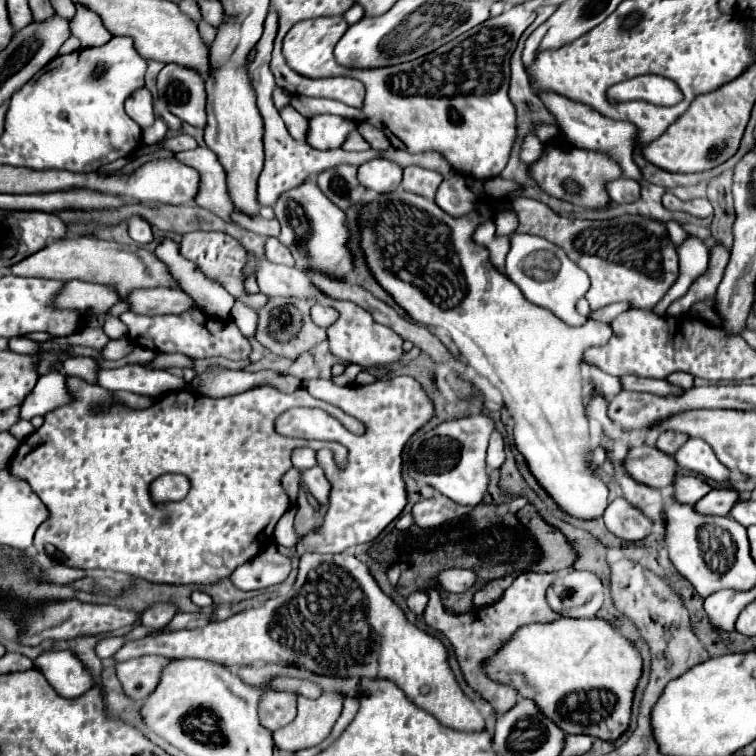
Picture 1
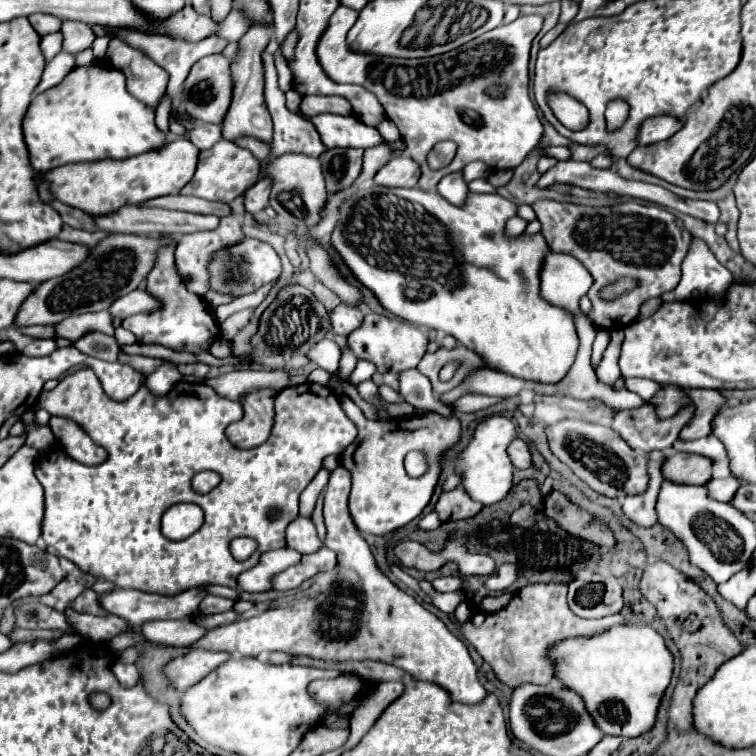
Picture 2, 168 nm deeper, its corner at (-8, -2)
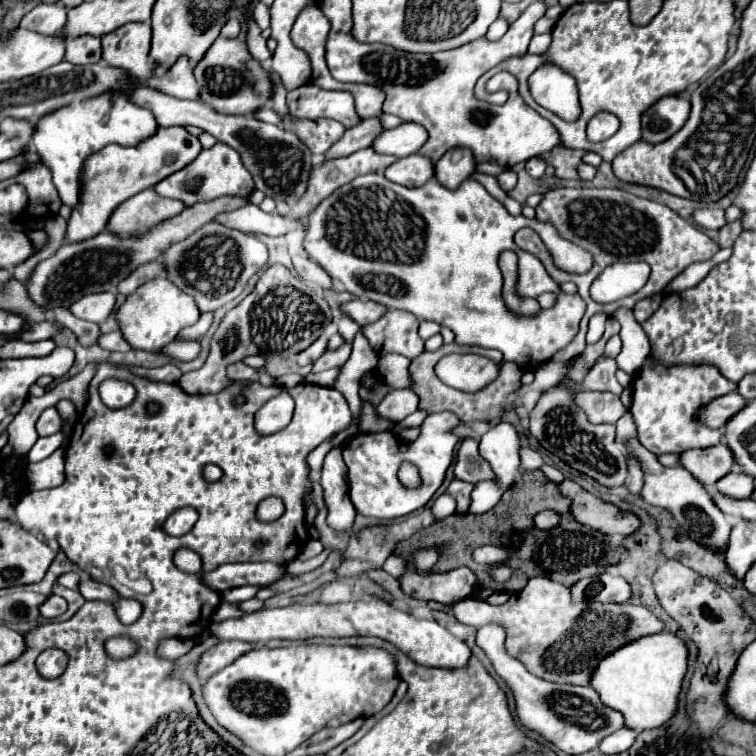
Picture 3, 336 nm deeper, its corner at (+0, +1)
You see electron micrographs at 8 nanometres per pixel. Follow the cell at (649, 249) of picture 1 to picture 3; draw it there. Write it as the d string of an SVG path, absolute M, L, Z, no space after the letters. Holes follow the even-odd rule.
M552 189L552 191L546 191L540 205L536 207L536 219L550 221L558 229L560 237L594 253L594 265L588 273L584 273L584 275L566 273L554 265L550 251L546 249L546 245L532 229L522 228L514 236L518 247L534 253L556 283L564 283L564 281L576 283L580 297L586 301L586 313L580 321L578 335L572 339L570 345L566 345L566 349L562 349L562 353L558 353L558 357L554 357L554 361L574 359L584 351L584 335L588 329L588 319L594 313L606 313L608 317L612 317L612 313L620 307L632 309L642 297L660 293L688 265L692 265L696 261L706 261L720 249L708 235L704 235L700 229L696 229L694 225L684 221L678 213L674 213L666 205L660 205L660 203L654 203L648 199L640 199L640 197L636 197L628 191L620 191L620 189ZM616 259L648 263L652 267L650 279L648 279L646 287L642 287L638 293L624 297L622 301L600 305L600 303L592 301L588 295L590 283L596 279L598 273L602 273L602 269L606 265L614 263Z

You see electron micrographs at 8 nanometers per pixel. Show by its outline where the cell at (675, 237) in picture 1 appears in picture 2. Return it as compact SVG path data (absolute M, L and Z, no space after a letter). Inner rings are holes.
M694 238L690 252L682 264L682 280L680 284L666 292L662 296L664 302L674 302L674 300L688 300L694 290L698 290L702 296L708 298L718 298L722 296L732 282L732 272L726 270L716 256L710 252L710 248Z

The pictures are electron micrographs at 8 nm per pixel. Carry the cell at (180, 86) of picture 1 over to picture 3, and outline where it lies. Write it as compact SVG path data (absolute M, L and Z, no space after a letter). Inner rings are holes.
M218 37L206 55L196 63L194 77L200 87L200 101L218 113L252 115L258 107L266 105L270 97L268 71L248 53L246 43L238 39Z

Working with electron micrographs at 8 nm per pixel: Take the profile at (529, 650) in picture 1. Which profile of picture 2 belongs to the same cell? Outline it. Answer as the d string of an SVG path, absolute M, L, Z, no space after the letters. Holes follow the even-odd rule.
M614 626L598 636L592 638L568 638L558 642L552 650L550 656L554 660L558 660L558 680L562 684L566 684L568 688L576 690L584 702L588 712L592 714L592 718L596 720L596 724L602 728L602 732L610 734L610 736L626 736L626 738L634 738L640 734L646 734L648 730L652 730L652 726L656 724L656 716L658 716L658 706L660 700L672 680L672 672L674 672L674 656L668 650L664 638L650 626Z

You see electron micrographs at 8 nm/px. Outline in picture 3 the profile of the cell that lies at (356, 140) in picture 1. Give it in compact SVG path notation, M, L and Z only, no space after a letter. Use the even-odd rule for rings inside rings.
M368 147L368 149L360 149L360 151L352 153L346 159L330 161L326 165L322 165L322 163L316 165L314 173L310 173L310 185L308 185L302 201L298 201L298 205L292 205L290 219L302 221L306 225L306 221L308 221L306 215L310 215L320 205L320 201L324 201L328 195L332 195L338 187L354 181L360 175L382 171L394 159L396 157L378 155Z

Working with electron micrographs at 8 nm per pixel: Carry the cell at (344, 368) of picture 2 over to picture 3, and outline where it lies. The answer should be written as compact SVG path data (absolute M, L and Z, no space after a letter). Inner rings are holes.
M340 317L338 321L336 321L336 327L338 327L338 333L344 337L344 341L346 343L352 343L354 341L354 335L358 333L358 325L354 325L352 321L348 321L348 317Z

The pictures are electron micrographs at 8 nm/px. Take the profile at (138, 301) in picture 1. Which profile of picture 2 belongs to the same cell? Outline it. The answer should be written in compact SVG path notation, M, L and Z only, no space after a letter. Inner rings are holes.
M134 290L126 296L122 296L122 300L116 300L108 312L112 314L112 318L118 318L118 320L124 320L126 316L132 316L132 314L138 314L138 312L150 312L158 308L158 300L152 298L146 290Z

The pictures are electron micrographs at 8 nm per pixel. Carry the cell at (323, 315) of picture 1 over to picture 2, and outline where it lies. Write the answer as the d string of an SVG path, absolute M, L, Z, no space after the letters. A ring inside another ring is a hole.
M338 304L330 314L332 332L340 336L348 336L350 332L354 332L354 328L362 324L362 316L364 316L362 308L354 308L350 304Z

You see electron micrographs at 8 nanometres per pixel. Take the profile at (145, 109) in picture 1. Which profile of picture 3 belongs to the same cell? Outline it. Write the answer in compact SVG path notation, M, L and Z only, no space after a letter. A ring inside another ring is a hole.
M128 23L102 35L102 59L134 77L152 77L158 71L158 63L150 59L150 39L150 23Z

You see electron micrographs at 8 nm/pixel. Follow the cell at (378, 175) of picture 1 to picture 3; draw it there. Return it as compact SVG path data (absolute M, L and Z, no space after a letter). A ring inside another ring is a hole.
M408 155L388 165L384 169L384 177L404 187L418 187L434 177L434 165L422 155Z

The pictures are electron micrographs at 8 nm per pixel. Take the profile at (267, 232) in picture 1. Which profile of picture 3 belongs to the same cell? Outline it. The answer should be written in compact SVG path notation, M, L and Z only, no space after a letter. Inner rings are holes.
M148 189L124 201L112 213L108 229L120 233L122 237L146 233L150 227L156 225L156 221L164 221L168 217L182 213L182 207L184 207L182 201L160 197L156 191Z

